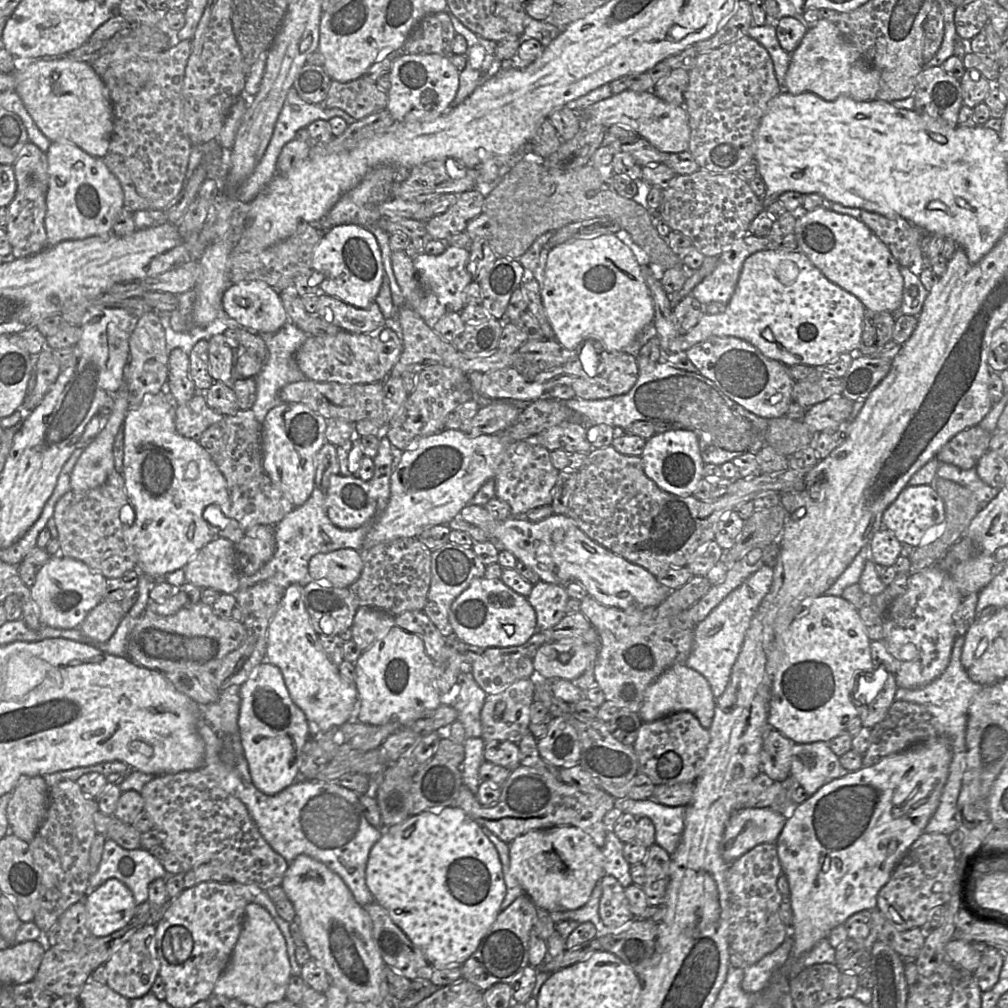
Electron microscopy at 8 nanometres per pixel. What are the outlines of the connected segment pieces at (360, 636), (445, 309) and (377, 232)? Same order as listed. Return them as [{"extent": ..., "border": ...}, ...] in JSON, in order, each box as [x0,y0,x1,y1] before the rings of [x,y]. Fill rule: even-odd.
[{"extent":[351,607,397,653],"border":[[[360,607],[351,627],[352,641],[362,653],[365,652],[391,628],[397,626],[395,617],[377,609]]]},{"extent":[412,246,472,323],"border":[[[447,246],[440,255],[419,254],[412,259],[417,278],[423,291],[418,306],[413,309],[425,322],[431,323],[442,316],[460,312],[465,305],[465,289],[472,282],[468,271],[469,250],[464,247]]]},{"extent":[316,167,406,339],"border":[[[378,167],[369,172],[362,182],[341,197],[327,215],[321,219],[318,224],[316,224],[316,227],[319,228],[320,231],[323,231],[324,234],[326,230],[336,225],[356,224],[369,230],[375,236],[381,252],[384,274],[389,279],[393,301],[393,315],[390,319],[387,319],[387,327],[392,329],[402,339],[402,328],[398,320],[398,309],[406,305],[406,302],[393,273],[391,265],[392,251],[389,246],[389,234],[379,226],[379,220],[382,216],[378,211],[378,205],[390,198],[394,173],[395,168],[388,167]]]}]

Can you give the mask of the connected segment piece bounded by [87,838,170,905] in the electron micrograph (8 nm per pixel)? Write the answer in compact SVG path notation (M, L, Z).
M106 838L102 858L97 871L90 875L87 894L101 886L108 879L115 878L121 881L132 892L137 905L148 901L149 884L159 878L167 879L170 874L162 863L144 849L127 850L119 846L114 840Z

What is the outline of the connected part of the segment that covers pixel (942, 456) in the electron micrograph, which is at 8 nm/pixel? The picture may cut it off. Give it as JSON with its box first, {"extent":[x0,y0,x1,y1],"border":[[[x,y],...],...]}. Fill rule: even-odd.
{"extent":[937,425,992,469],"border":[[[979,425],[956,434],[937,453],[940,463],[952,464],[961,469],[974,468],[979,459],[990,449],[992,434]]]}

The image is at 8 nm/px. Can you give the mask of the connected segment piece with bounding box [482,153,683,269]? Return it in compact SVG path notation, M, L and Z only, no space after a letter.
M527 153L485 196L482 212L491 219L492 224L488 243L497 257L520 258L539 236L550 230L559 230L565 225L584 219L610 216L631 234L633 240L648 254L650 262L659 264L665 269L683 264L680 255L670 247L667 238L662 237L657 231L658 220L662 218L659 210L650 210L633 199L621 196L616 190L608 189L598 167L585 165L570 172L550 171L549 169L545 167L541 156Z

